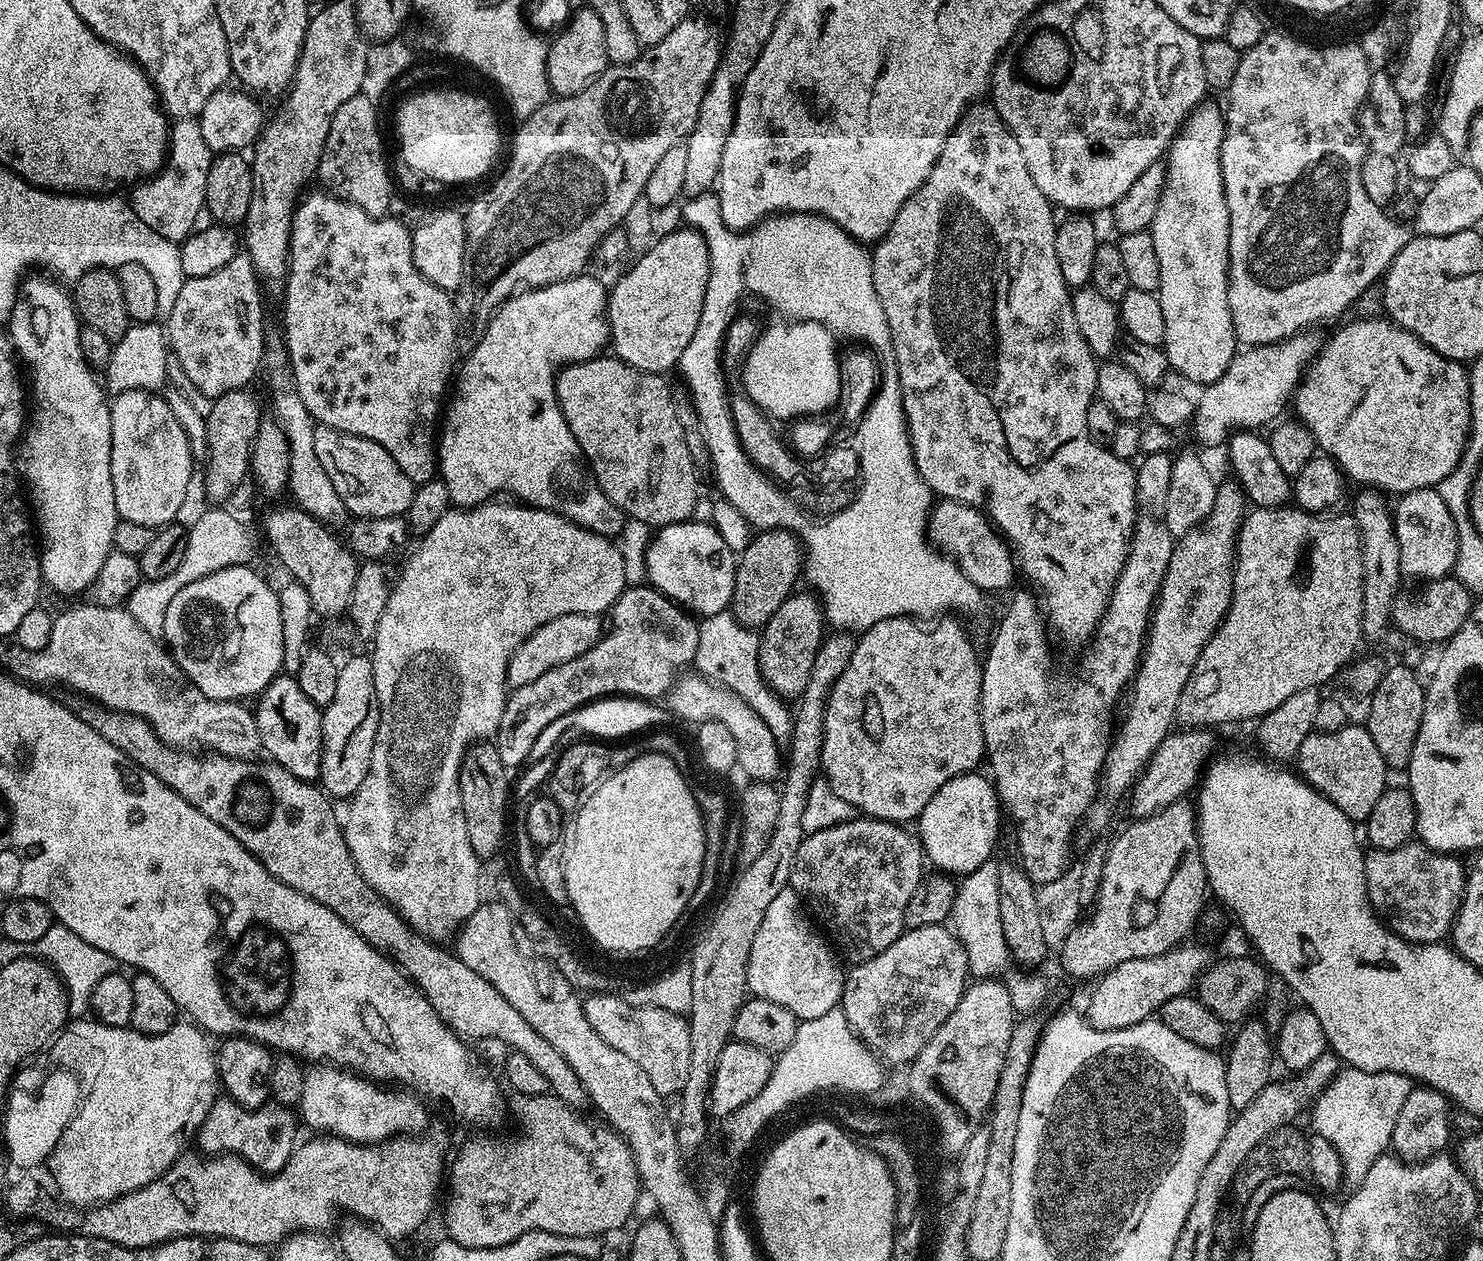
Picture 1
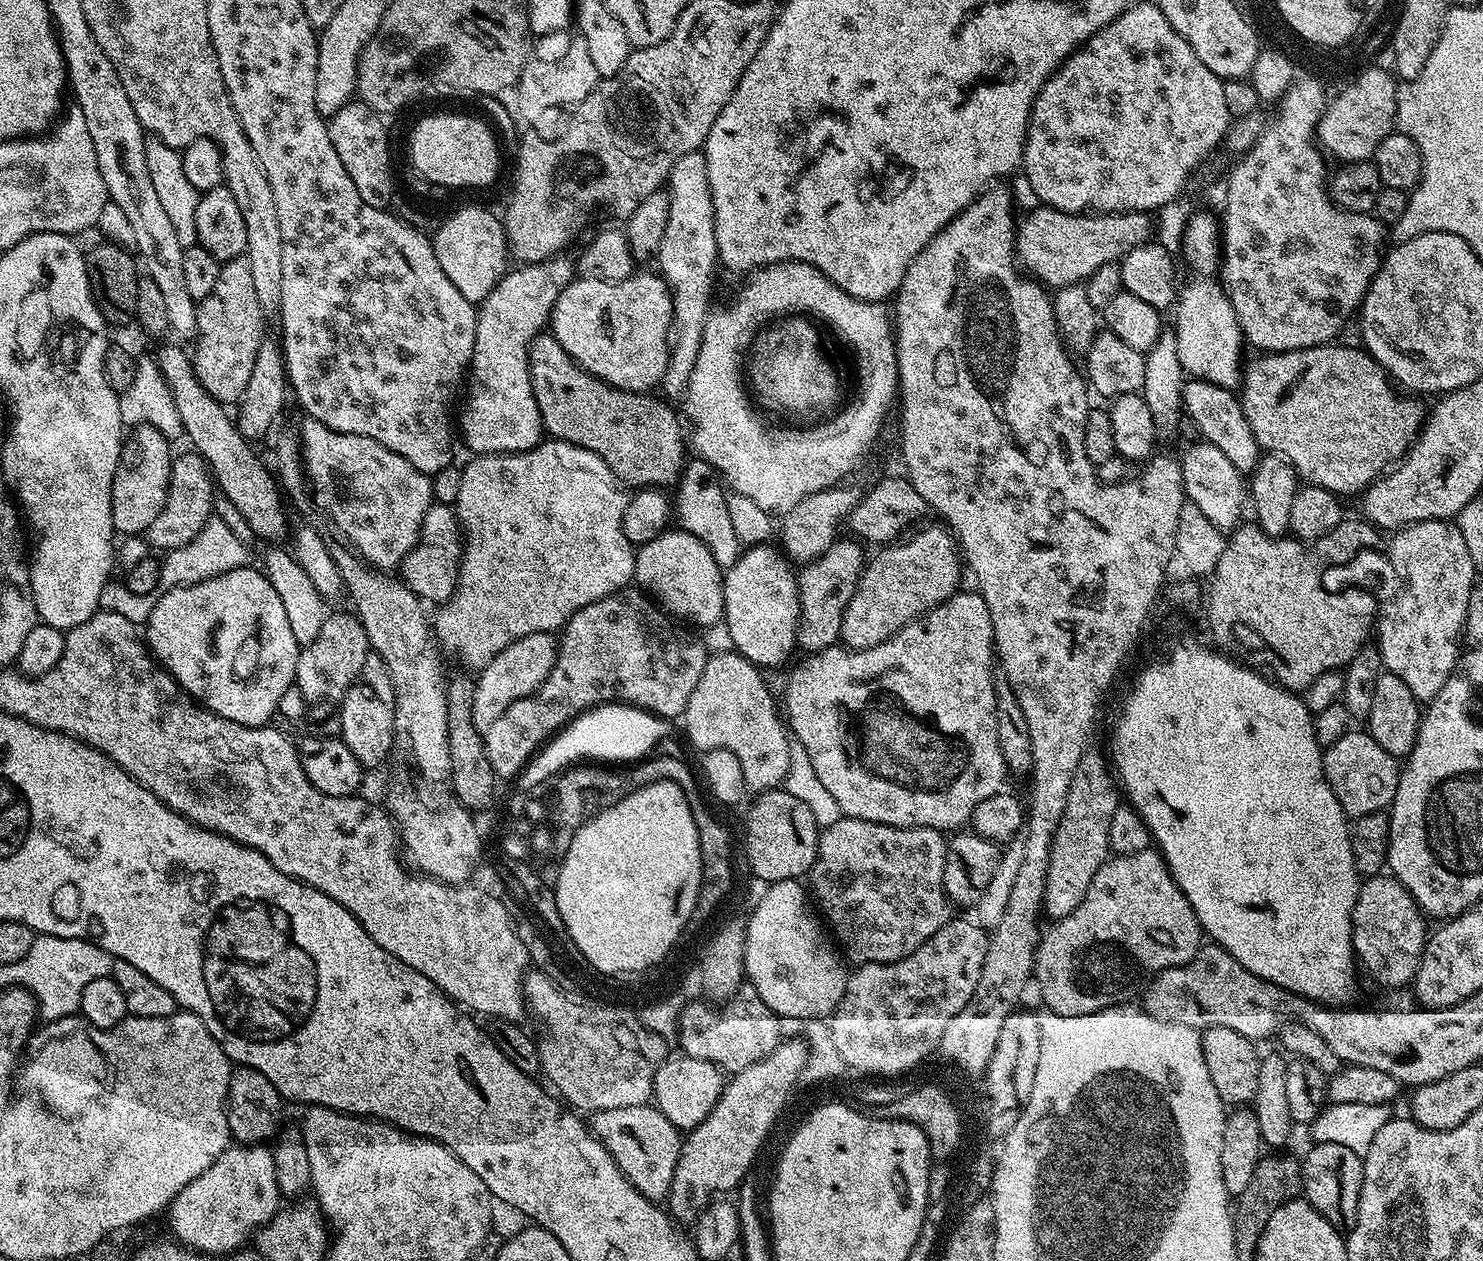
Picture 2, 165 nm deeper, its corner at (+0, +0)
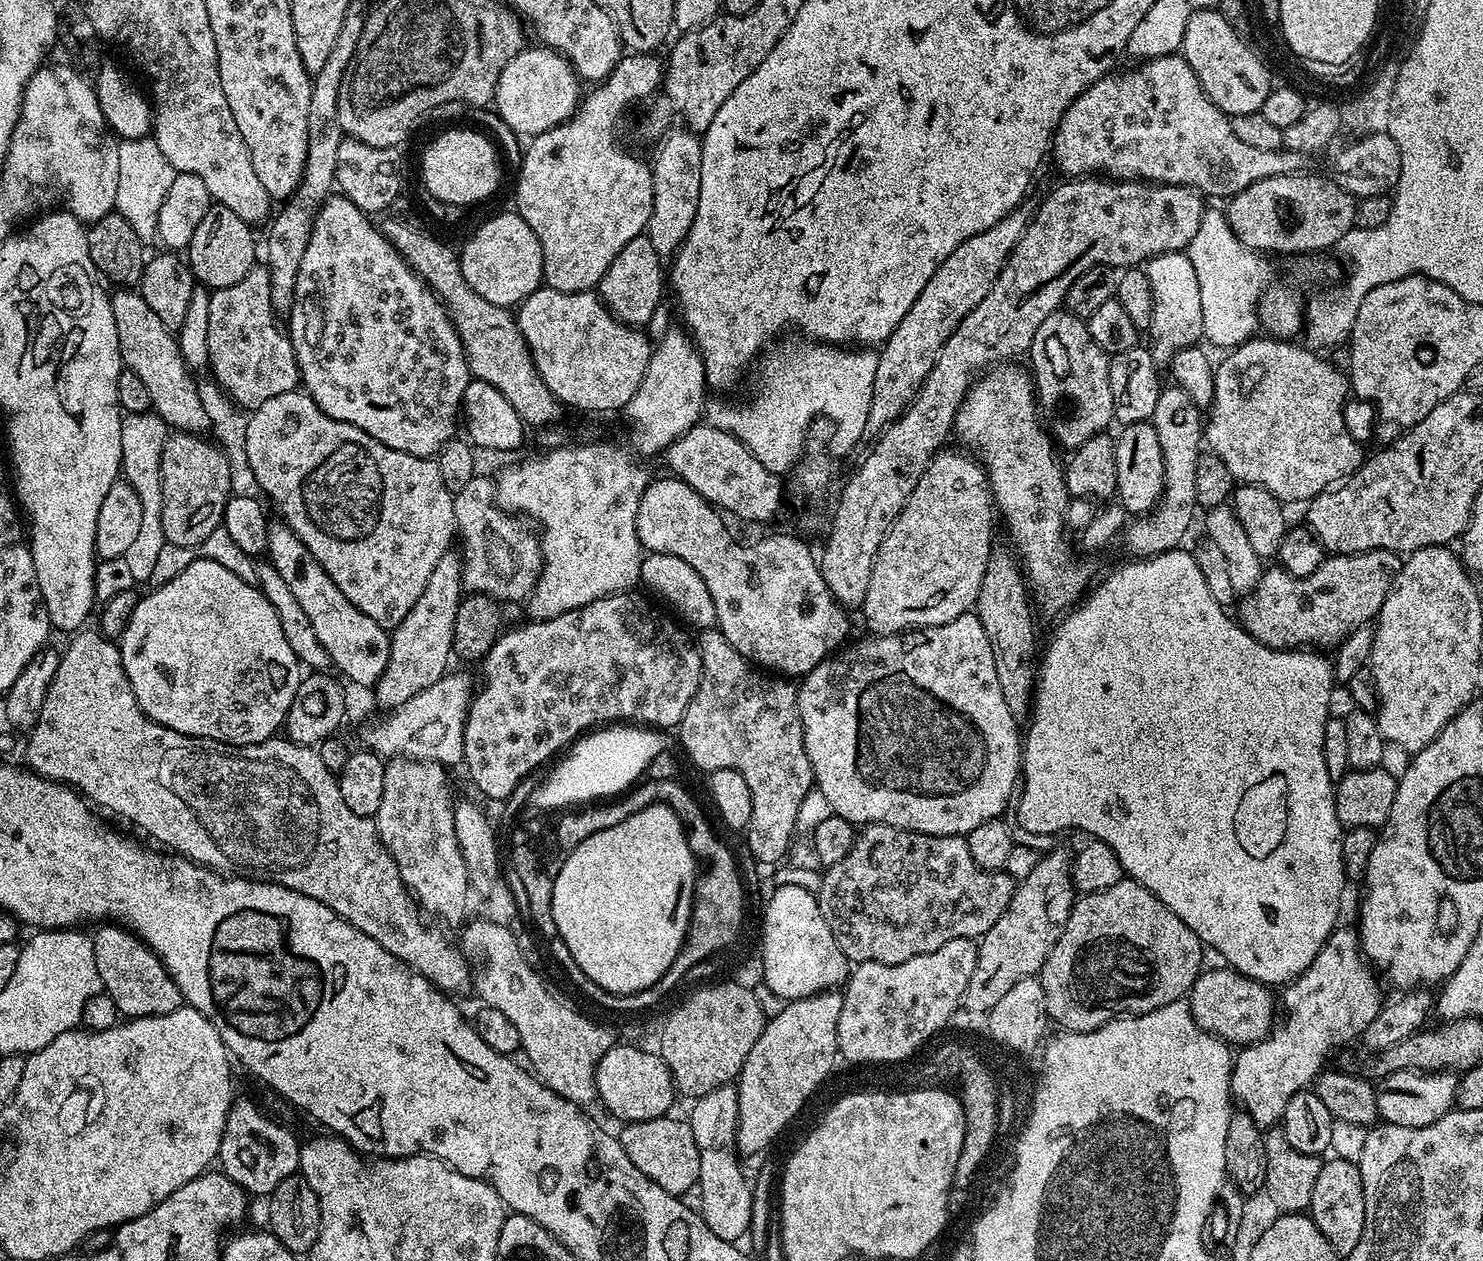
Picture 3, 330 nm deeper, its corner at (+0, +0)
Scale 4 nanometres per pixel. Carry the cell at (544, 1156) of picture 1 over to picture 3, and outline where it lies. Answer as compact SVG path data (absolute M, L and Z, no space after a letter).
M675 1115L659 1116L653 1120L634 1120L623 1125L618 1132L622 1150L626 1150L626 1158L650 1178L650 1182L658 1182L662 1190L672 1196L683 1197L697 1187L698 1174L698 1142L694 1142L694 1130L687 1119L675 1120Z

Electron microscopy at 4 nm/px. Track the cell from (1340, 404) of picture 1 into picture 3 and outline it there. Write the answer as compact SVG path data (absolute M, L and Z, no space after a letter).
M1260 334L1231 349L1225 355L1228 357L1215 365L1214 398L1206 416L1207 447L1226 462L1233 481L1262 486L1282 502L1311 502L1320 493L1353 476L1366 459L1344 421L1344 403L1350 397L1349 377L1330 361L1315 356L1320 354L1311 347L1303 347Z

